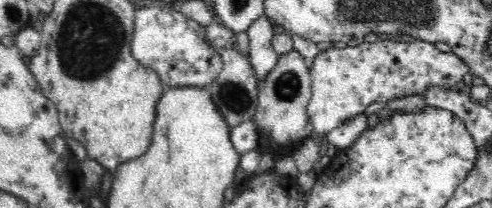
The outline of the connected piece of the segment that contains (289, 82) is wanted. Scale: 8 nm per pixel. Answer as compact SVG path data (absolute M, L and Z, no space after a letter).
M291 49L285 55L279 55L277 65L258 82L258 108L253 122L261 134L269 137L269 145L293 145L301 139L313 135L307 103L311 99L311 74L309 65L297 50Z

